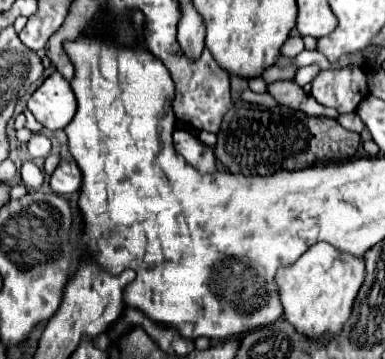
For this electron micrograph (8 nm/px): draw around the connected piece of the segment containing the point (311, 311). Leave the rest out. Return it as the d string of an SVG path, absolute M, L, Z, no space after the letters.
M317 242L295 264L279 268L275 280L283 304L283 318L305 338L329 340L343 330L353 312L353 302L365 280L365 262L363 258L337 252L327 242Z

